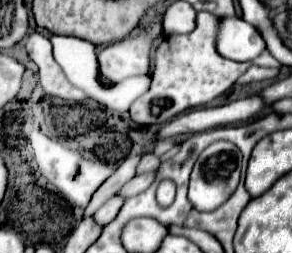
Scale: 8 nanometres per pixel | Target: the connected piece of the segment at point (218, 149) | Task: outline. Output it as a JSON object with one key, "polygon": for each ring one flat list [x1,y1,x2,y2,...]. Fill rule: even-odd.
{"polygon":[[217,141,209,145,197,159,191,181,189,181,189,201,197,211,215,211,221,207,235,191,241,177,241,151,229,141]]}

